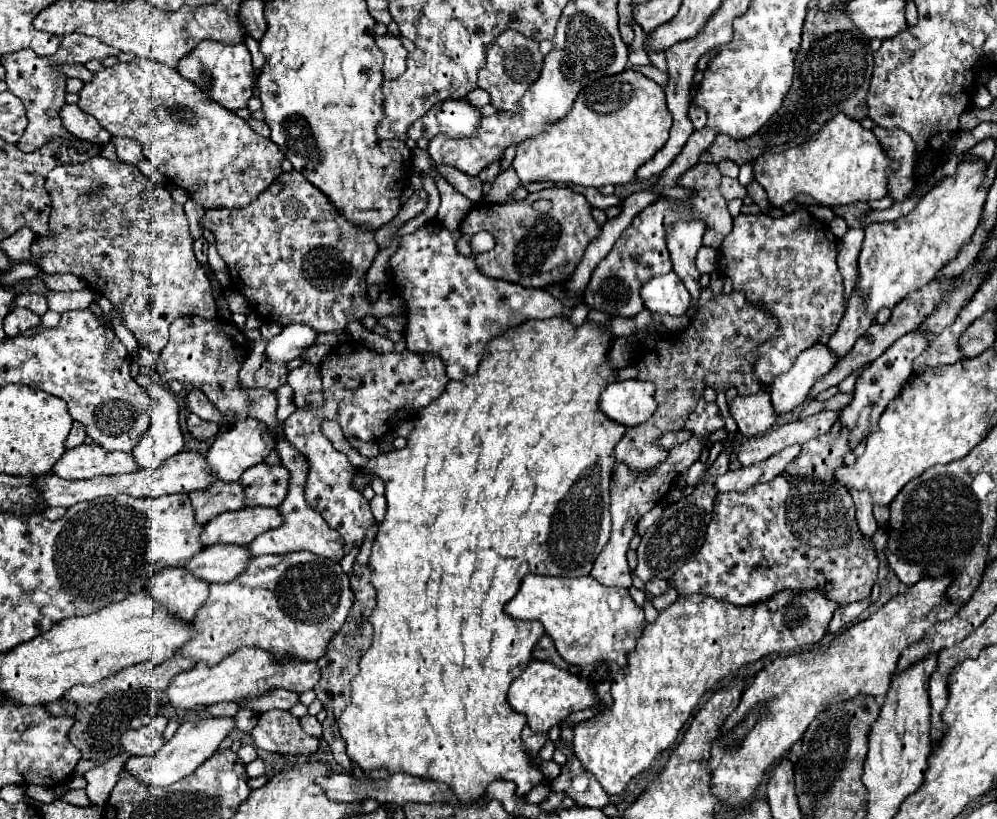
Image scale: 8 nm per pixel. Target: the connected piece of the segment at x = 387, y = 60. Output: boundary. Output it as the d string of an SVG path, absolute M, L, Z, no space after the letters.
M380 36L376 38L378 48L384 52L384 80L394 80L398 74L406 70L406 48L396 36Z

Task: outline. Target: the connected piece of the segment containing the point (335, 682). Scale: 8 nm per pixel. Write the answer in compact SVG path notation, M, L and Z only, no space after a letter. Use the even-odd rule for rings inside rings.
M354 564L354 572L350 576L350 588L354 592L354 604L352 604L352 608L348 612L348 618L346 618L342 630L338 630L338 634L332 638L330 650L326 650L326 654L318 660L322 676L314 686L314 692L316 692L318 700L324 704L324 710L328 712L326 720L322 722L324 740L328 742L330 752L332 752L334 760L338 762L338 766L342 766L346 772L352 768L352 762L346 756L346 744L344 744L344 740L342 740L342 736L338 732L336 720L342 714L342 710L350 704L350 678L354 678L354 674L358 672L358 662L360 662L360 656L362 656L360 652L366 652L368 646L370 646L370 640L372 640L372 626L370 626L368 618L372 614L376 594L374 594L374 588L370 586L370 566Z

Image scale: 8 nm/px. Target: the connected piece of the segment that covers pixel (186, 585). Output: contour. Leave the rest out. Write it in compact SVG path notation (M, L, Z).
M182 568L162 570L162 574L156 574L148 582L148 590L168 614L182 622L192 622L194 614L208 598L208 584L190 578Z

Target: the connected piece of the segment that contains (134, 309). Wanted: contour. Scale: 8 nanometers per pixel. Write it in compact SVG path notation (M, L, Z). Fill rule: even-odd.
M94 156L82 164L56 166L46 178L46 190L52 198L52 212L48 220L48 232L36 236L32 242L32 256L44 272L70 272L84 278L90 288L108 296L114 306L124 314L124 324L134 332L140 346L160 354L168 342L168 326L178 316L200 316L214 320L216 302L206 270L200 266L192 252L194 238L188 228L188 218L182 204L176 204L170 192L162 184L154 184L148 178L140 180L140 170L120 160L108 160ZM90 186L102 186L102 194L90 194Z

